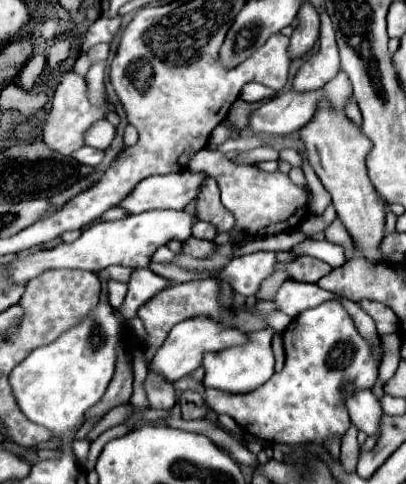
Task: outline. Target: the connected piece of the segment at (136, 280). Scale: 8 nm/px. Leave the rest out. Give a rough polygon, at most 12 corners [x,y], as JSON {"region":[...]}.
{"region":[[133,269],[121,315],[135,317],[147,299],[169,285],[149,269]]}

